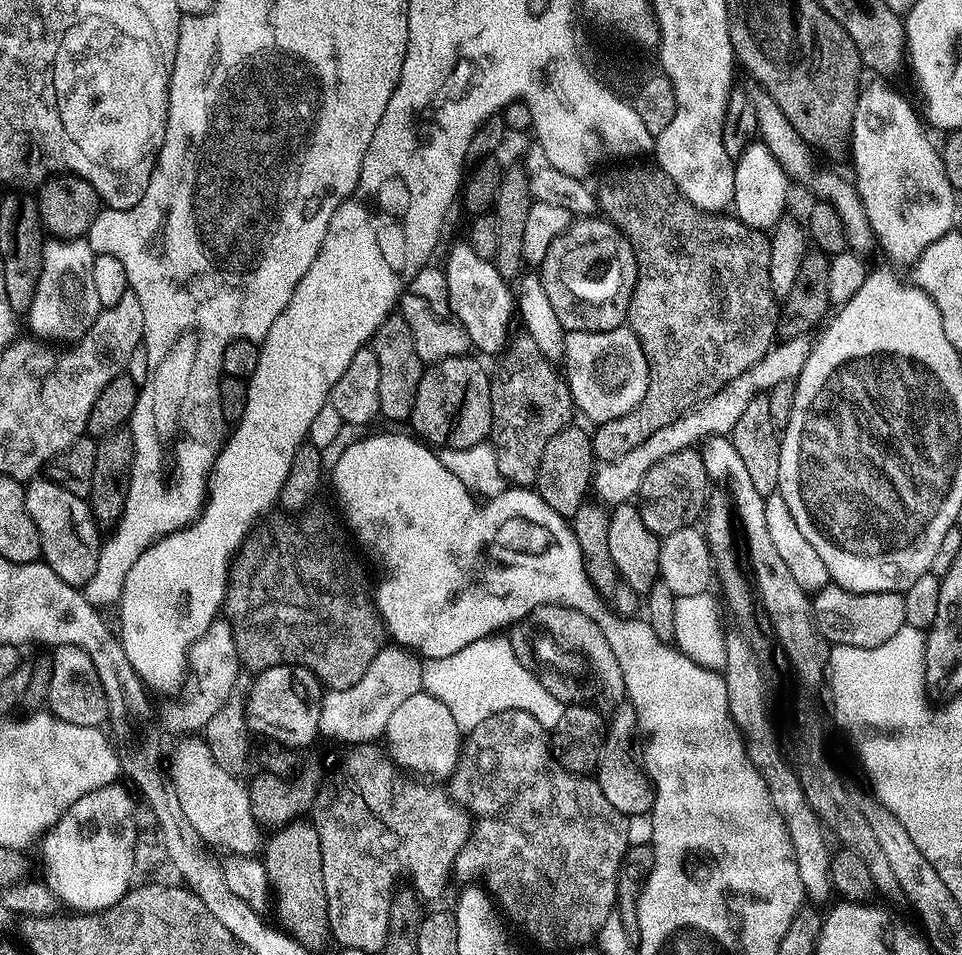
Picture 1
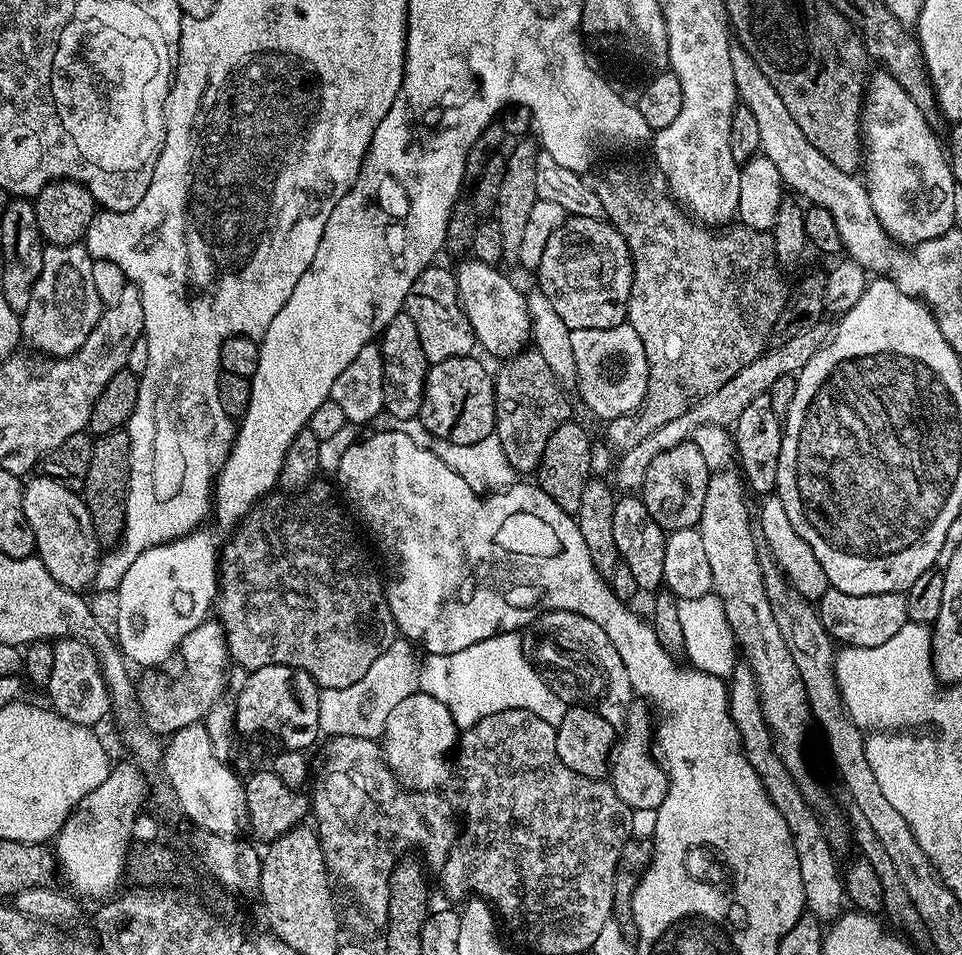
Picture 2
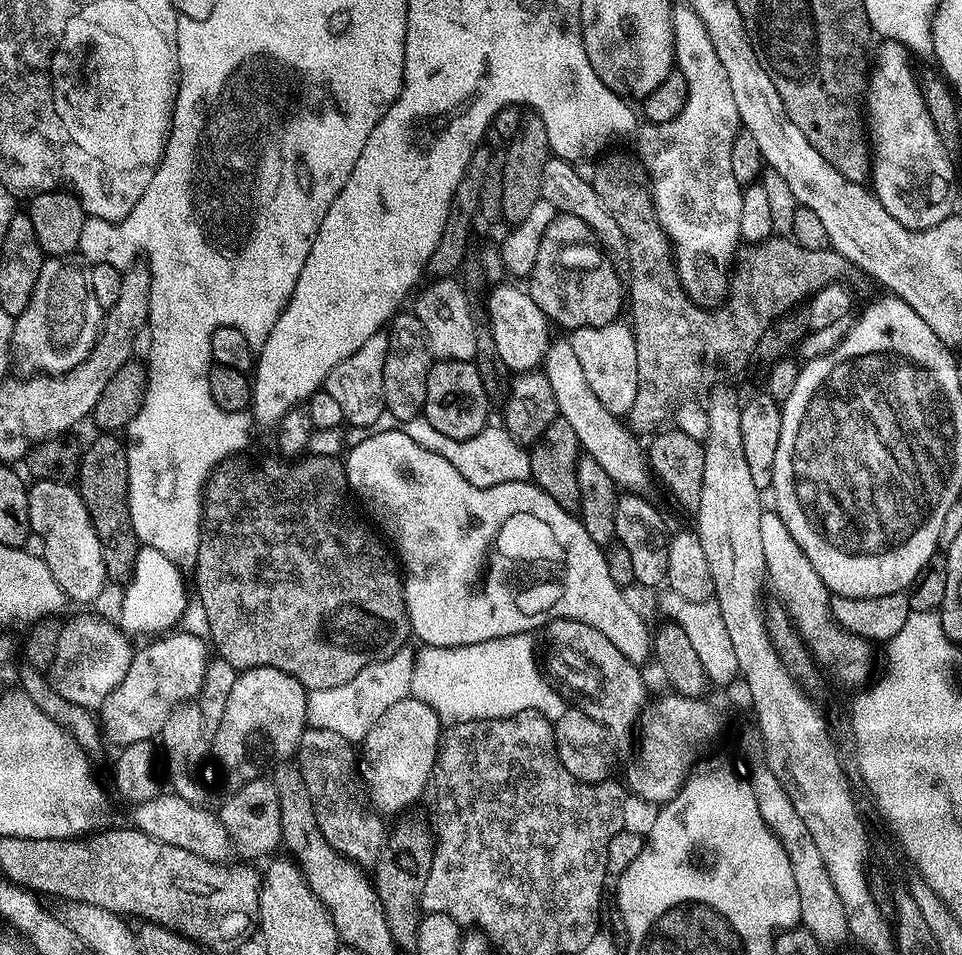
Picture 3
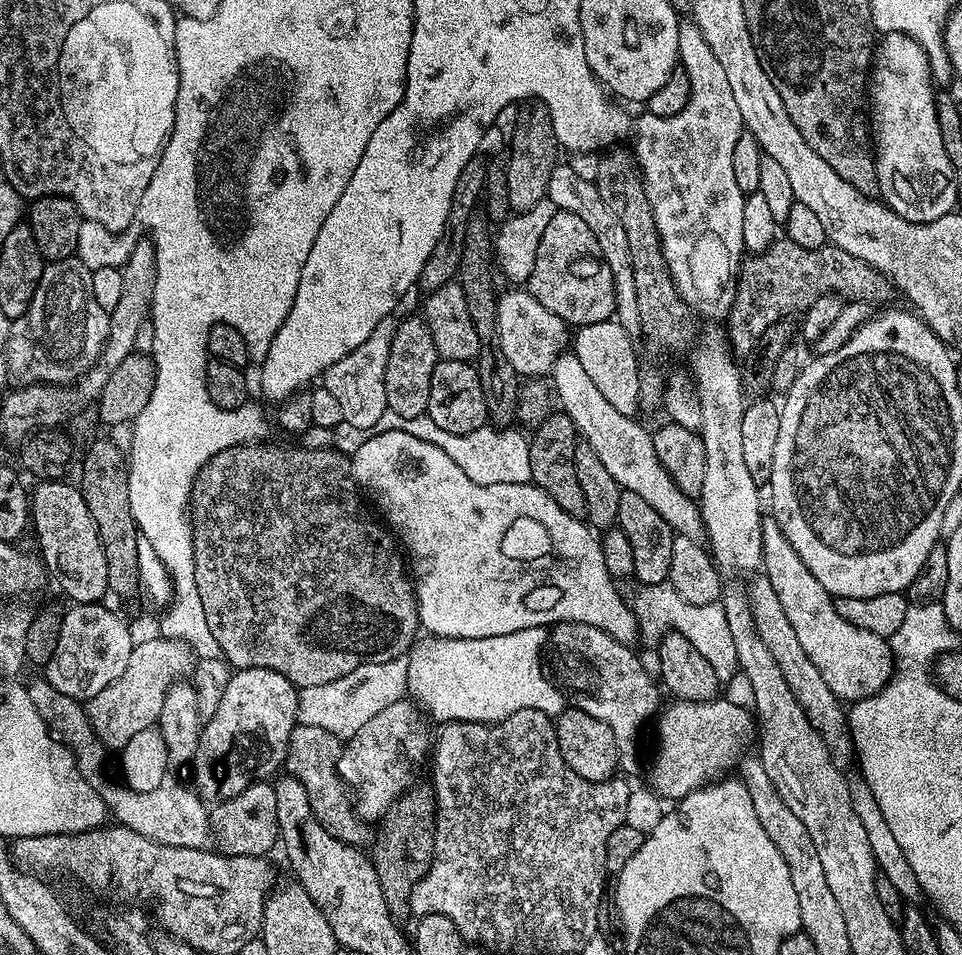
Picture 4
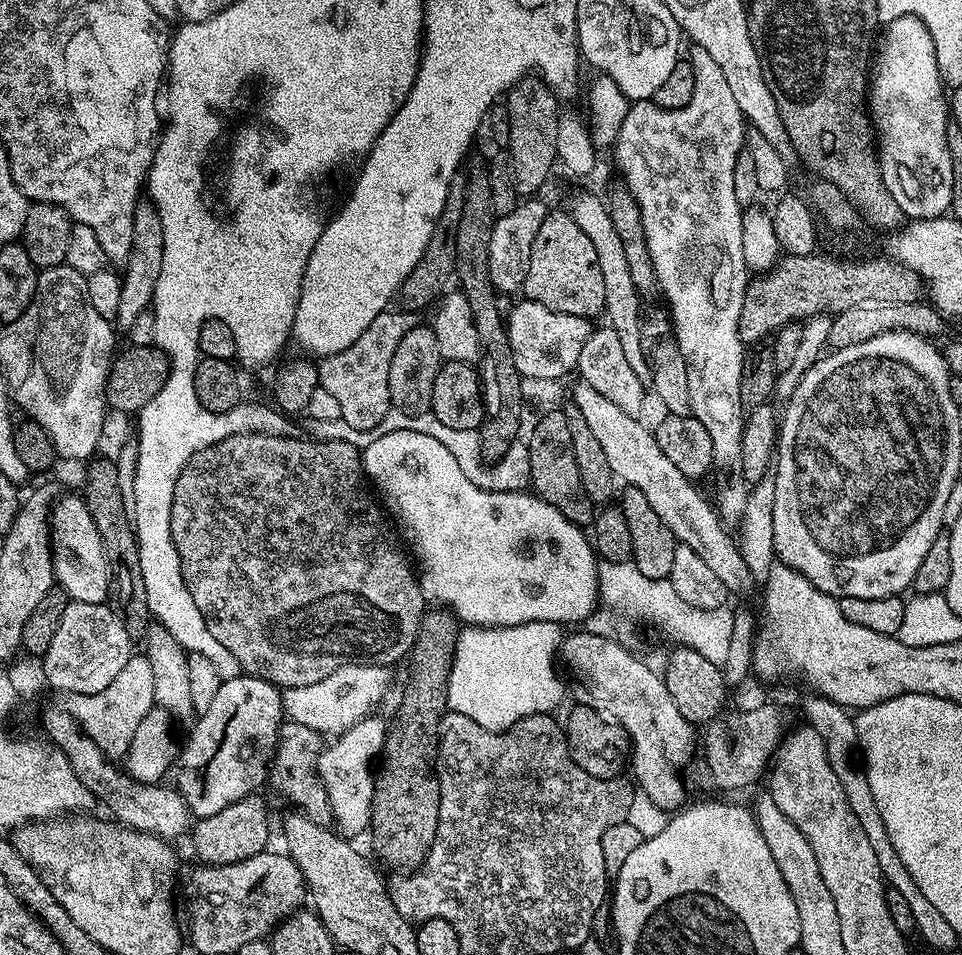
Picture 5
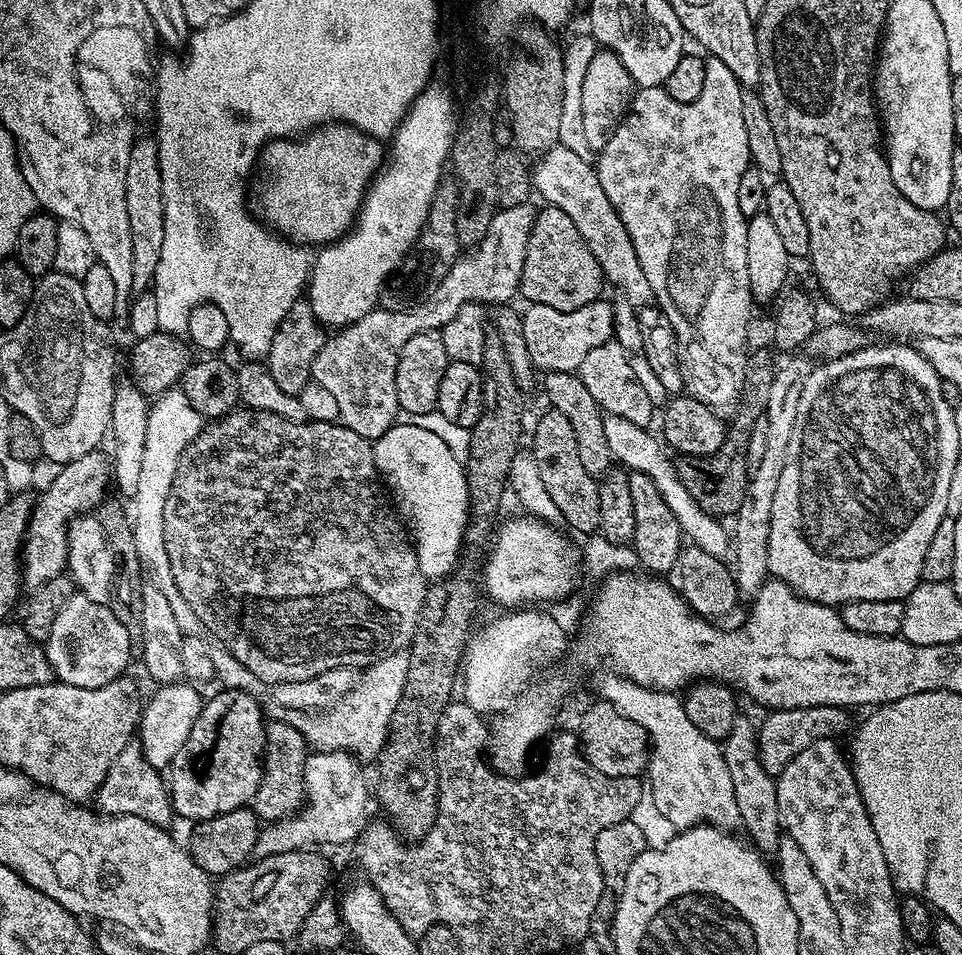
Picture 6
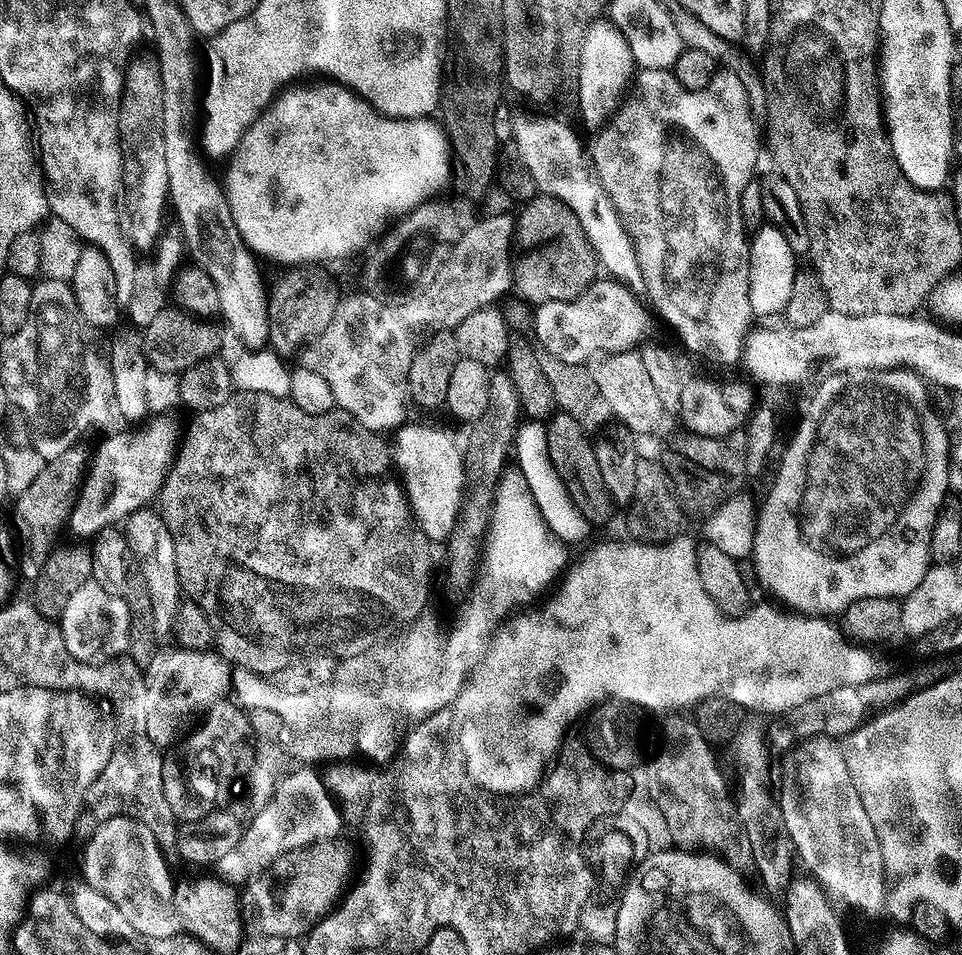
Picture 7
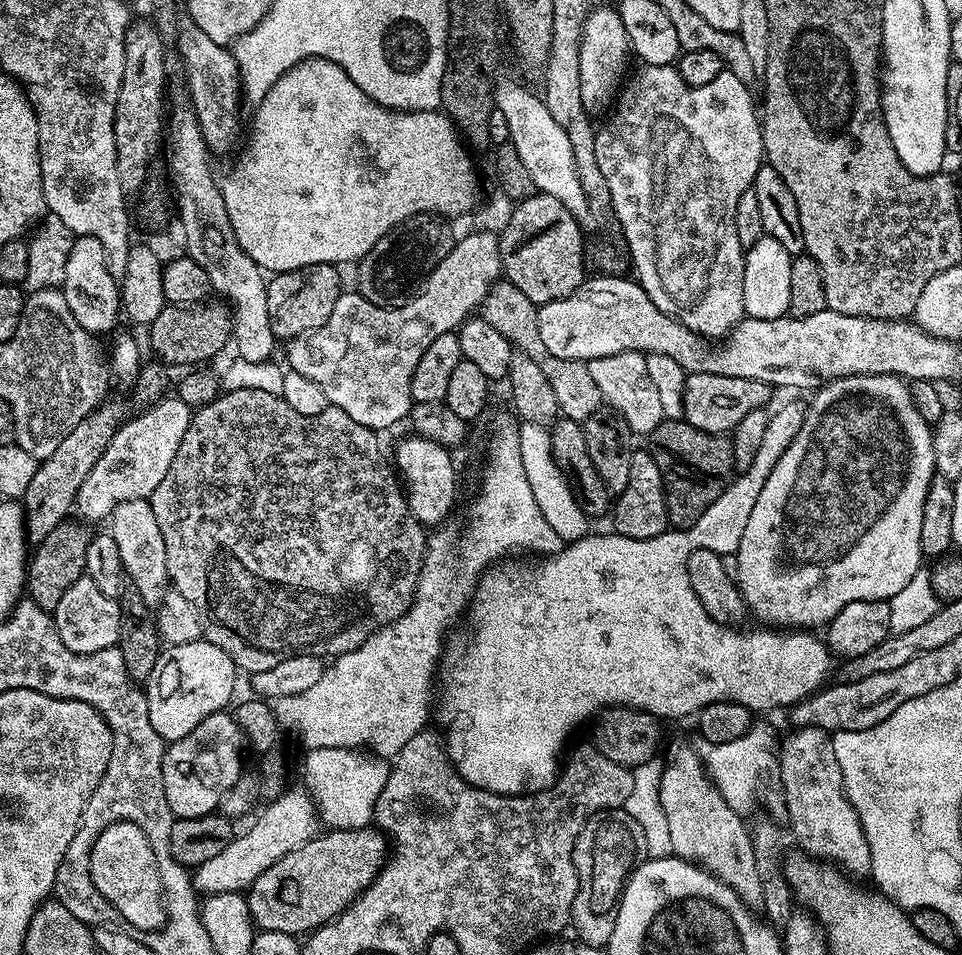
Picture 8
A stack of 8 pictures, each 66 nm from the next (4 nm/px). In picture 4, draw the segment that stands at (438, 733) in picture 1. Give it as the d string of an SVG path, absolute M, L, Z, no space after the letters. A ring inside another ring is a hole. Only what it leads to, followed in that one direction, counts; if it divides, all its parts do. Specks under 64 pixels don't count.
M403 698L375 714L362 730L358 730L347 741L336 769L354 793L356 815L361 820L379 821L388 807L403 792L408 791L413 783L412 763L422 759L424 755L425 759L430 752L427 723L429 721L425 713L411 699Z

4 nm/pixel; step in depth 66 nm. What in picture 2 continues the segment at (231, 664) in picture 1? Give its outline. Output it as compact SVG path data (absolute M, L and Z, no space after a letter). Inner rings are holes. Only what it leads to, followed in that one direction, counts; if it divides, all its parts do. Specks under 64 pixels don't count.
M209 618L199 624L180 643L179 659L184 659L184 673L173 684L163 684L156 674L148 674L138 684L140 711L144 715L144 725L157 736L167 738L182 730L182 726L201 723L210 706L221 703L224 683L228 680L228 643L224 637L224 627L219 620Z

